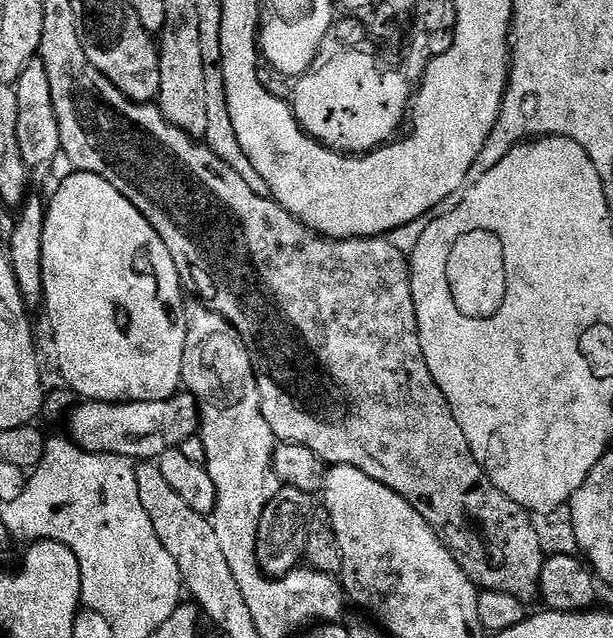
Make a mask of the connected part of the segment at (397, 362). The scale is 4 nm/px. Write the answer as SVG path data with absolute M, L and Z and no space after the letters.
M73 18L53 20L42 34L42 45L40 48L40 62L48 73L48 85L52 93L52 105L58 118L60 129L60 141L62 142L61 152L68 154L69 160L75 165L76 171L87 171L93 175L104 177L108 185L112 185L121 195L128 197L136 209L140 209L142 216L156 229L156 233L168 245L172 253L172 261L176 261L176 269L182 275L183 280L199 295L201 302L217 315L222 315L233 327L238 329L240 335L254 338L253 346L262 350L262 359L266 364L261 364L257 372L258 389L262 412L272 425L272 431L277 440L283 444L295 443L312 449L322 458L327 465L340 467L355 467L360 473L368 473L372 481L380 481L388 489L400 493L424 521L446 544L451 553L456 557L460 569L473 583L482 591L499 591L500 593L512 593L512 597L521 599L523 603L533 604L533 599L539 598L538 586L540 585L540 573L548 558L545 551L540 549L540 540L536 537L536 529L531 512L524 510L516 501L512 501L484 473L484 469L472 457L472 449L468 449L468 437L464 437L464 429L456 417L452 417L452 409L440 393L440 385L432 377L428 369L428 361L424 361L424 349L420 345L420 333L418 332L418 318L416 317L416 305L410 288L410 260L396 245L392 245L389 238L375 237L372 239L327 239L325 235L318 235L312 228L305 227L300 220L292 213L288 213L280 204L265 195L252 193L248 189L248 181L236 173L216 153L206 146L205 142L195 141L188 133L176 129L158 110L157 106L148 103L133 103L128 96L120 93L92 61L88 61L88 53L84 53L84 45L78 36L78 28L74 25Z

